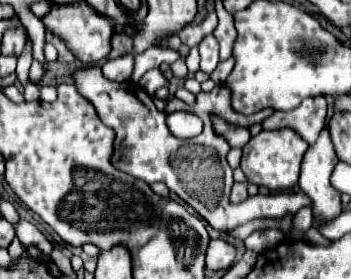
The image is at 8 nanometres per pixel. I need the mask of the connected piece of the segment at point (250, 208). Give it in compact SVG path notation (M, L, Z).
M92 65L72 74L75 86L96 108L101 121L115 131L113 155L111 162L122 172L144 180L148 184L152 182L164 182L170 192L178 194L186 204L190 204L202 218L208 220L208 224L218 230L232 230L240 224L246 224L256 218L270 218L270 220L282 220L288 214L296 214L300 208L312 208L312 200L300 192L300 200L296 204L268 204L268 194L250 196L242 204L230 204L230 188L232 188L232 168L226 162L226 154L230 150L228 142L214 134L212 128L212 114L222 116L224 120L238 124L238 126L250 126L254 122L262 122L268 118L274 110L262 110L252 116L244 116L232 108L230 90L226 86L216 86L212 92L202 92L196 96L194 106L186 106L188 112L196 114L204 122L204 130L194 138L176 138L168 126L166 126L166 114L177 111L179 100L170 100L163 111L158 110L152 102L152 98L142 90L142 86L134 82L112 82L102 76L101 68Z

